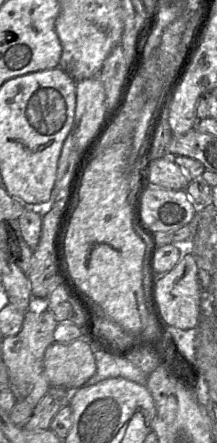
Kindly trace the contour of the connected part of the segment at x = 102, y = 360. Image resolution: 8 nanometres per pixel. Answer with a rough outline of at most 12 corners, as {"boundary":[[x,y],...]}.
{"boundary":[[95,349],[94,385],[122,377],[146,384],[145,375],[128,358]]}

